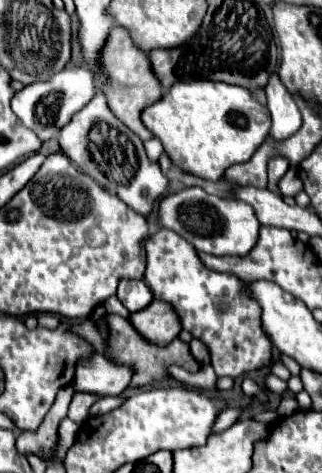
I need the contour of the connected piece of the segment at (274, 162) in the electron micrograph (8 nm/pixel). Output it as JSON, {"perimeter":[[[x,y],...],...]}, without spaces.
{"perimeter":[[[270,157],[268,159],[268,189],[272,189],[272,191],[276,191],[278,193],[278,187],[276,187],[276,183],[278,183],[278,179],[288,171],[288,161],[286,161],[286,157]]]}

